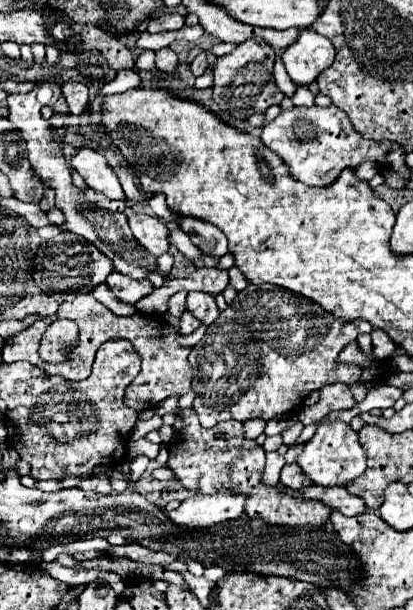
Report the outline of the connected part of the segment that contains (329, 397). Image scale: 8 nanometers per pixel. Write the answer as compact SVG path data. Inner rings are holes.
M329 385L321 389L321 399L313 405L313 407L303 407L301 409L301 417L299 421L303 425L311 425L311 423L319 423L325 415L329 415L331 411L341 411L341 409L351 409L355 407L355 399L349 391L347 385Z

